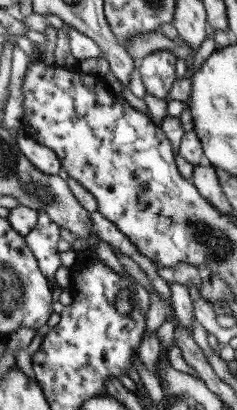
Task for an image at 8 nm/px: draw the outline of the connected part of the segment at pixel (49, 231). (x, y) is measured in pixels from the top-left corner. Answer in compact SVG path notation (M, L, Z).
M39 210L35 226L24 236L27 248L34 254L38 269L46 279L54 278L55 270L60 267L56 249L60 231L56 224Z

